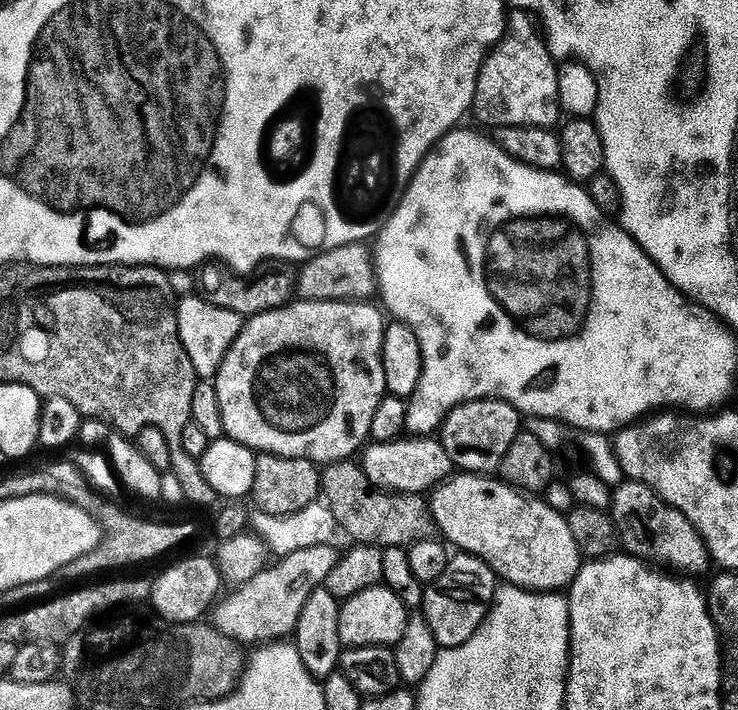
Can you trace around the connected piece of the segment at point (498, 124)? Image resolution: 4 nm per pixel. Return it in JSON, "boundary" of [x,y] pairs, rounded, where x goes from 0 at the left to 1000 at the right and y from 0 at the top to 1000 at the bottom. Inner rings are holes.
{"boundary":[[[699,45],[678,58],[650,94],[638,156],[667,183],[675,180],[740,180],[760,173],[755,86],[730,49]]]}

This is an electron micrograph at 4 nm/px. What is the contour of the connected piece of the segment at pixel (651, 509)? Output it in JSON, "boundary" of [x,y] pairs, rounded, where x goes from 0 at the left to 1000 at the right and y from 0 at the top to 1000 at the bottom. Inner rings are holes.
{"boundary":[[[862,676],[833,683],[827,725],[835,738],[839,765],[852,783],[932,814],[951,810],[962,796],[959,770],[943,742],[917,715],[905,711],[885,687],[877,687]]]}

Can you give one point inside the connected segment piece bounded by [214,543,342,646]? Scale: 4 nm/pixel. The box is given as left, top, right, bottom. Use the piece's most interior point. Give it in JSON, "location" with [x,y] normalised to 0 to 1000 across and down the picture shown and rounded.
{"location":[360,856]}

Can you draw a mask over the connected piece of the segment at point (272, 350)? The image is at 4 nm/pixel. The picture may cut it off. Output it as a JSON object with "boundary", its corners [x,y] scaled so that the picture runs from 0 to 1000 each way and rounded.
{"boundary":[[[402,421],[400,425],[385,430],[377,437],[366,437],[354,445],[343,445],[332,455],[331,463],[325,466],[325,475],[317,482],[317,487],[312,487],[312,493],[306,499],[306,504],[298,517],[298,525],[290,531],[290,542],[294,549],[294,563],[298,568],[299,594],[304,597],[304,607],[313,618],[321,620],[324,625],[333,627],[335,631],[346,634],[352,639],[362,639],[364,642],[386,642],[388,645],[409,645],[411,648],[420,648],[430,656],[443,656],[447,654],[459,654],[462,648],[469,648],[481,644],[481,637],[486,638],[495,630],[496,621],[500,618],[499,607],[507,594],[507,583],[512,577],[512,572],[523,562],[526,545],[523,544],[523,527],[520,525],[520,465],[523,461],[522,441],[514,432],[508,434],[508,427],[504,425],[478,425],[474,423],[408,423]]]}

